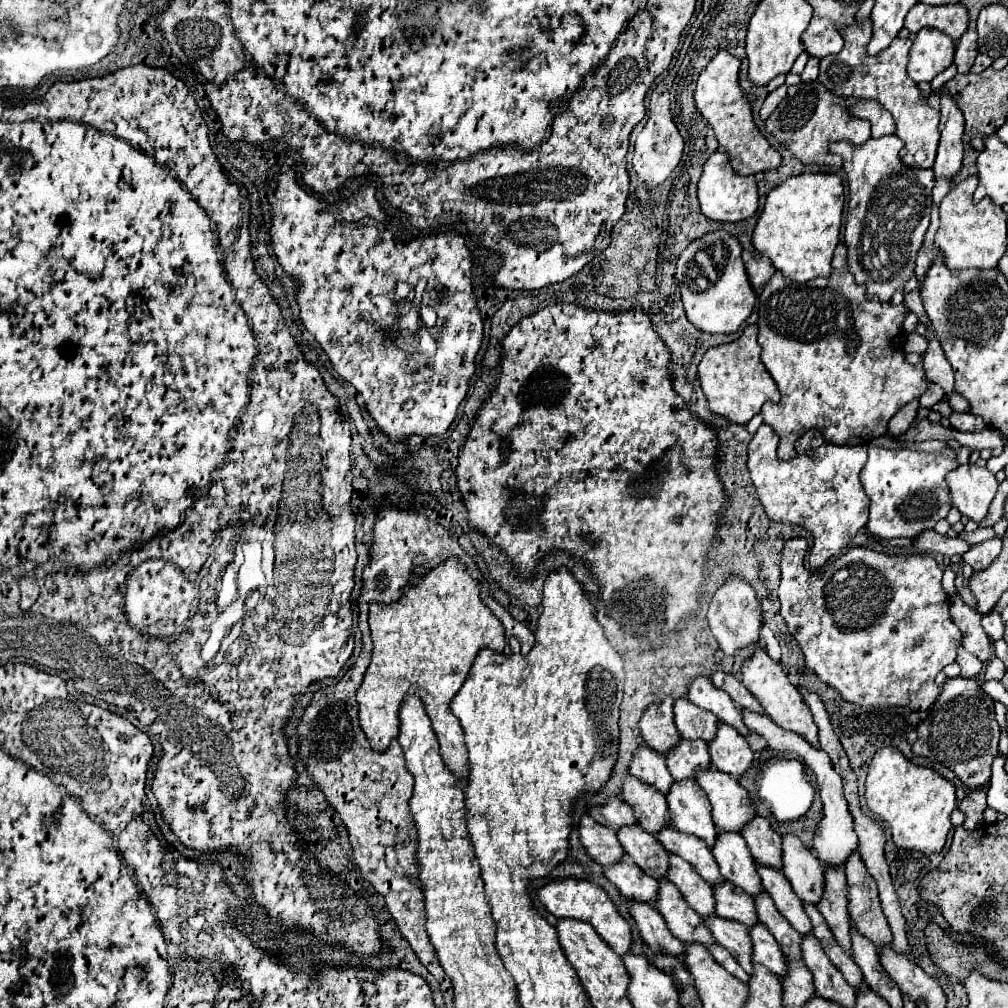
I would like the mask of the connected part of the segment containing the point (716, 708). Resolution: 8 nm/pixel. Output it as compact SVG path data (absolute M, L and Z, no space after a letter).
M695 678L695 682L691 682L691 686L689 686L687 698L695 706L713 712L721 722L733 726L741 736L749 734L749 728L743 724L741 710L731 702L731 698L723 690L711 686L711 680Z

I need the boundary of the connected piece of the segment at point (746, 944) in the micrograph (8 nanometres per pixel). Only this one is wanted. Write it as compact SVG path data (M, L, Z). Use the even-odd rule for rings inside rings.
M719 916L711 918L711 922L705 922L707 928L711 930L711 934L715 936L715 942L721 944L739 964L747 974L753 974L753 962L751 962L751 934L749 928L739 924L739 922L731 922L731 920L723 920Z

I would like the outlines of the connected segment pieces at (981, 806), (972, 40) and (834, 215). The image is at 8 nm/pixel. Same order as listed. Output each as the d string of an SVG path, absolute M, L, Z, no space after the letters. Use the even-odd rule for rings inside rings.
M983 786L983 788L979 788L979 790L971 790L971 792L965 796L965 800L961 800L959 810L965 814L963 828L973 830L973 828L977 828L979 824L983 824L983 812L985 812L985 808L987 808L987 802L985 802L987 790L989 790L989 786Z
M969 28L967 34L963 34L963 38L959 40L955 50L955 66L959 74L967 74L971 70L975 54L977 54L977 32L975 28Z
M805 172L793 176L769 192L755 226L753 246L759 254L771 258L773 266L795 282L829 276L833 250L839 244L843 204L845 194L839 174Z

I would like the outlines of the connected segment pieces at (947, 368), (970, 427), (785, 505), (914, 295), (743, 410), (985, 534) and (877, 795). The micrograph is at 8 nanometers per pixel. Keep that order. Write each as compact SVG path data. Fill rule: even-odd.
M937 338L929 340L929 348L923 354L923 368L929 382L937 382L943 388L945 394L952 392L954 386L954 374L949 360L945 358L945 352Z
M954 412L949 420L951 426L961 432L980 432L987 427L981 417L971 413Z
M761 424L749 442L747 468L757 488L765 512L775 522L791 522L811 530L815 542L809 554L809 566L821 568L831 556L837 556L857 530L865 528L869 500L859 482L859 472L867 462L867 446L839 446L825 442L819 430L809 430L799 438L799 456L793 460L777 458L779 436L771 426ZM817 452L817 458L809 456Z
M918 289L905 294L904 305L909 309L910 312L916 314L920 323L924 324L925 326L932 327L932 323L923 307Z
M749 324L739 340L709 348L699 362L701 388L709 400L711 412L731 420L733 424L747 424L761 412L765 402L779 402L781 394L761 362L761 346L757 342L757 324Z
M979 528L979 530L975 530L975 532L961 532L959 534L961 538L967 538L967 542L971 542L971 544L981 544L981 542L985 542L985 540L991 540L991 538L995 538L995 532L993 532L993 528Z
M883 748L873 756L865 780L865 800L869 810L891 826L897 846L913 848L927 856L941 852L951 830L949 816L957 806L955 786L949 780L931 768L913 764L897 748Z

